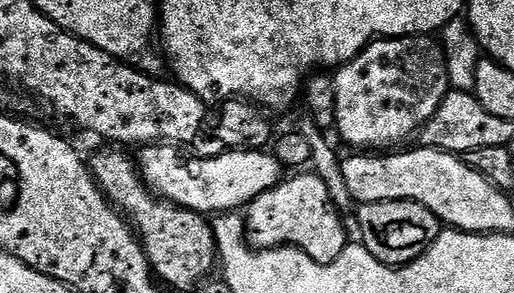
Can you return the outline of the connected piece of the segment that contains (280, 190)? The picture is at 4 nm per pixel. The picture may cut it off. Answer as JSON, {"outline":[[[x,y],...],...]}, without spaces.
{"outline":[[[292,174],[281,179],[280,183],[258,194],[258,198],[247,205],[244,222],[246,239],[257,250],[295,246],[314,258],[314,262],[329,264],[348,247],[350,237],[340,221],[341,213],[330,198],[326,182],[315,174],[300,175],[304,174]]]}

